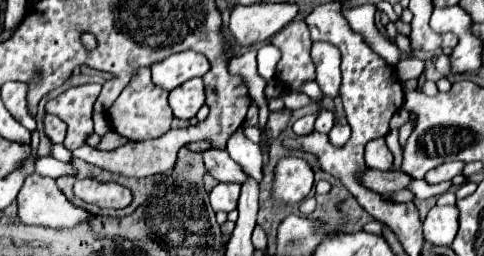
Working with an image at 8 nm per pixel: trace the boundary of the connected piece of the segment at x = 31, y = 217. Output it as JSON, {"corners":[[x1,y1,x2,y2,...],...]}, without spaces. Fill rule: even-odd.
{"corners":[[30,174,18,194,18,216,24,224,48,228,72,228,88,220,88,212,72,206,52,178]]}

